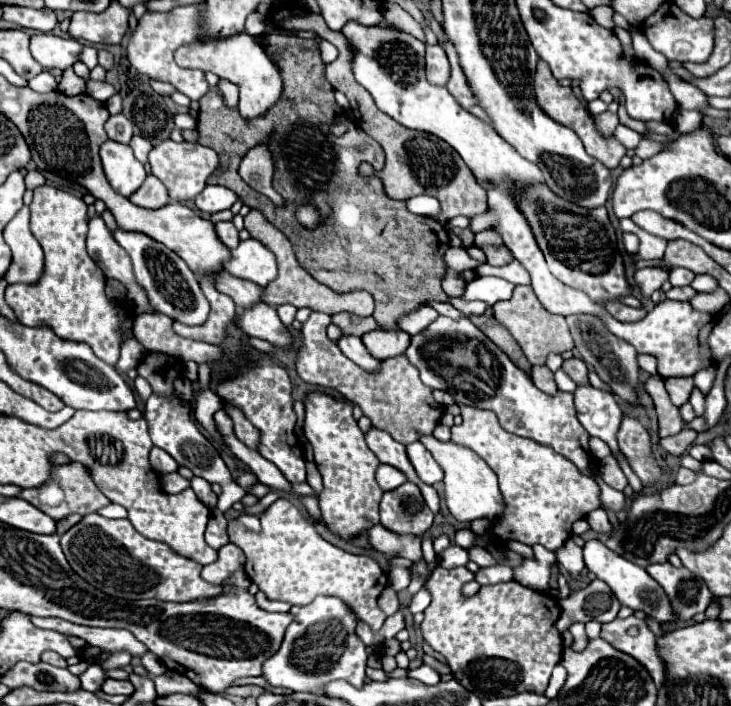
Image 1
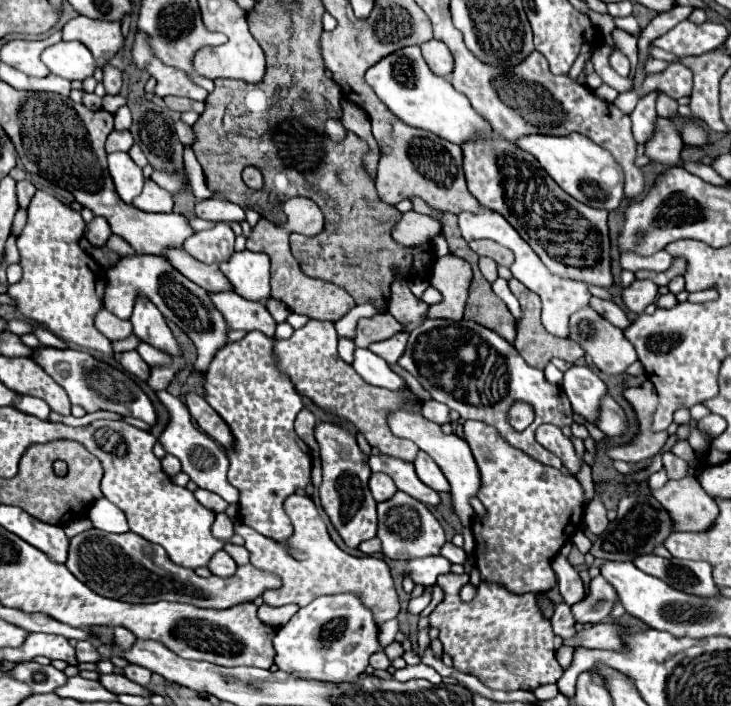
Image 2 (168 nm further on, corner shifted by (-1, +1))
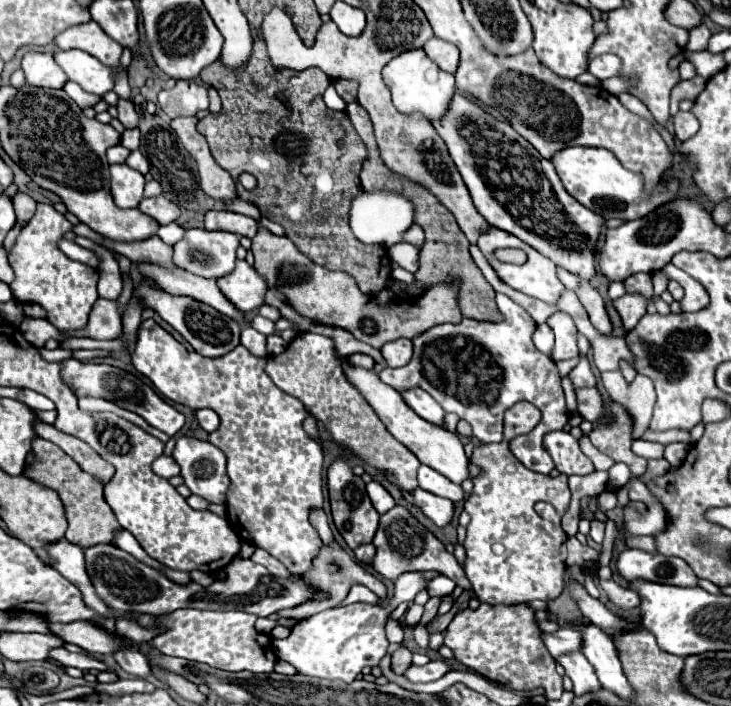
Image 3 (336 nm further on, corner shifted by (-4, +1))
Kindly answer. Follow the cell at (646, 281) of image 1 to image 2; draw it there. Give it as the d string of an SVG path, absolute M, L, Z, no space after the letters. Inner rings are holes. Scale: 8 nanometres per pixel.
M636 279L622 291L622 299L630 311L642 313L658 297L658 285L648 279Z

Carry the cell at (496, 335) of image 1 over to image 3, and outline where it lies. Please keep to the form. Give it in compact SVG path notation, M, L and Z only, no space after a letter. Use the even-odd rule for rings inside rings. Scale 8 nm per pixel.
M337 79L333 81L333 85L338 95L346 102L347 109L345 113L349 115L355 131L361 135L363 143L367 145L367 161L363 161L363 171L361 171L361 187L363 189L397 189L401 193L407 193L407 197L417 205L417 225L425 231L425 245L421 247L421 267L419 271L415 273L415 283L407 285L407 283L399 283L395 279L389 279L387 281L387 289L391 289L395 295L401 295L401 293L407 293L409 297L417 297L421 293L425 293L427 289L431 289L435 285L435 279L457 279L459 281L459 295L457 295L457 301L459 301L459 307L461 307L461 313L463 317L471 317L471 319L481 319L481 321L501 321L501 313L495 305L495 291L493 287L485 281L485 277L481 275L481 271L477 269L477 265L473 265L473 259L469 255L469 241L467 237L461 233L453 213L441 205L441 201L431 193L427 191L425 187L421 187L419 183L403 177L403 175L397 175L393 173L391 169L387 169L387 165L383 163L381 155L379 155L379 147L377 147L377 141L375 141L375 135L373 135L373 125L371 125L371 119L369 115L365 113L365 109L361 109L357 103L351 103L356 100L358 83L357 81L347 81L347 79Z

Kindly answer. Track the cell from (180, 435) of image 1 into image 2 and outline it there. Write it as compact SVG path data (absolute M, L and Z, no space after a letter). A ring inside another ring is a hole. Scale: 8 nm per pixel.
M166 389L164 391L156 391L156 397L160 399L160 403L166 407L166 411L170 413L170 421L168 425L164 427L164 431L160 433L158 437L158 443L164 447L166 453L174 455L180 459L182 463L182 471L190 475L190 479L202 487L202 489L208 489L208 491L214 491L216 495L220 495L226 503L238 503L238 489L232 487L226 479L226 473L228 473L228 457L224 453L224 449L214 441L210 439L206 433L202 433L194 423L192 423L192 417L188 413L188 407L184 405L182 399L170 395Z

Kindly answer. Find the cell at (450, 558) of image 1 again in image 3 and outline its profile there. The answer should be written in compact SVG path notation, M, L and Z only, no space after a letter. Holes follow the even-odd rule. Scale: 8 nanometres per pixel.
M405 573L405 577L397 579L395 591L391 601L387 603L379 603L379 605L369 605L369 603L353 603L347 607L335 607L335 609L327 609L321 611L309 619L299 621L293 629L291 635L287 639L275 639L273 641L273 651L279 659L291 663L301 675L311 675L311 677L321 677L321 679L341 679L345 683L351 683L357 679L357 675L363 671L363 667L375 667L379 665L379 661L385 657L389 641L385 637L385 623L389 619L389 615L397 609L399 603L403 601L413 601L413 597L421 591L427 589L427 583L423 581L421 573Z

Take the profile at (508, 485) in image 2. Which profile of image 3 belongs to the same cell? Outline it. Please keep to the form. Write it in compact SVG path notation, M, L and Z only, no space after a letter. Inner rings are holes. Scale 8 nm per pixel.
M503 441L501 445L479 445L473 449L471 455L473 463L481 467L481 473L473 479L473 493L465 501L465 511L471 515L471 523L467 525L467 537L465 537L465 561L463 571L467 579L471 581L479 601L489 605L519 605L529 603L533 599L551 601L561 595L565 587L565 567L567 567L567 549L565 549L565 531L561 529L561 521L543 521L537 511L533 509L535 503L545 501L551 503L561 519L561 515L567 511L571 493L567 487L567 477L557 475L537 475L521 461L515 459L515 455L509 451L509 445Z

